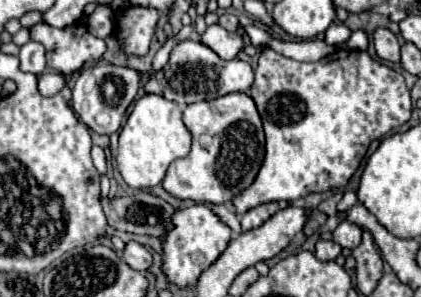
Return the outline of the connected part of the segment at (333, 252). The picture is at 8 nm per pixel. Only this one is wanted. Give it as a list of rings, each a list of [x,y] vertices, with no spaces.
[[[319,240],[317,246],[315,246],[315,256],[317,256],[317,260],[321,260],[321,262],[331,262],[331,260],[335,260],[339,254],[341,254],[341,246],[335,244],[333,240],[329,240],[329,242]]]

